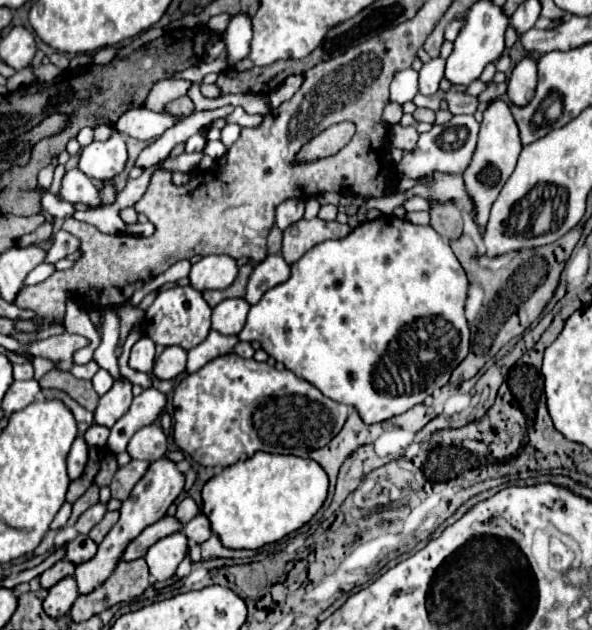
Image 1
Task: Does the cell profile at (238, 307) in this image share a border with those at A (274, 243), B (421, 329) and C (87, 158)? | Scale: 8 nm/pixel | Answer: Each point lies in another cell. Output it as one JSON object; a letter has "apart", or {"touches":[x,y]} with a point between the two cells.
{"A":"apart","B":{"touches":[245,321]},"C":"apart"}

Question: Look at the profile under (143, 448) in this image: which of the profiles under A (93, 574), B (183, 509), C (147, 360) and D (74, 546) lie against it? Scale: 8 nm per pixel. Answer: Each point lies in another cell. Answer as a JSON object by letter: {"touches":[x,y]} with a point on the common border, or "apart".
{"A":{"touches":[158,458]},"B":"apart","C":"apart","D":"apart"}

